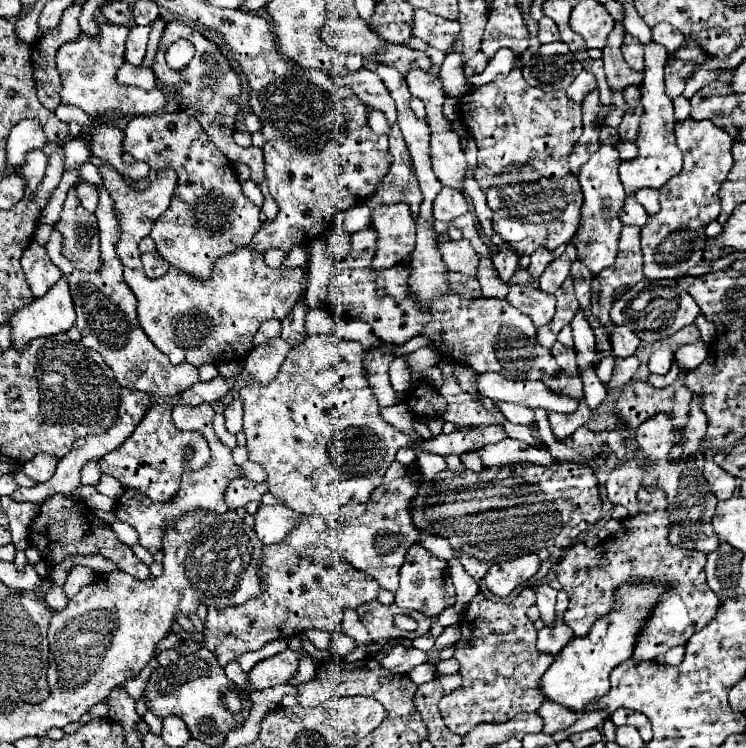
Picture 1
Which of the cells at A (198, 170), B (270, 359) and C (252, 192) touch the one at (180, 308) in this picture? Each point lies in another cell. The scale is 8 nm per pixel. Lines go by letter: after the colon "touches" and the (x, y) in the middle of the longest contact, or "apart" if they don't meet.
A: touches (212, 270)
B: touches (248, 354)
C: apart

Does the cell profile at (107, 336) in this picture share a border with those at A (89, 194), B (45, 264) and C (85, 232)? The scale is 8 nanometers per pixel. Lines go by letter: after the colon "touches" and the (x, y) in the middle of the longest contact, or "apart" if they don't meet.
A: touches (97, 201)
B: touches (52, 260)
C: touches (68, 258)

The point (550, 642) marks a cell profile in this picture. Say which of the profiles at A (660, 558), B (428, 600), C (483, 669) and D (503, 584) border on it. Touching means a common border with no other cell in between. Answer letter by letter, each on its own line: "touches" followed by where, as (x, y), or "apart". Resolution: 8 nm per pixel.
A: touches (568, 626)
B: apart
C: touches (538, 648)
D: apart

